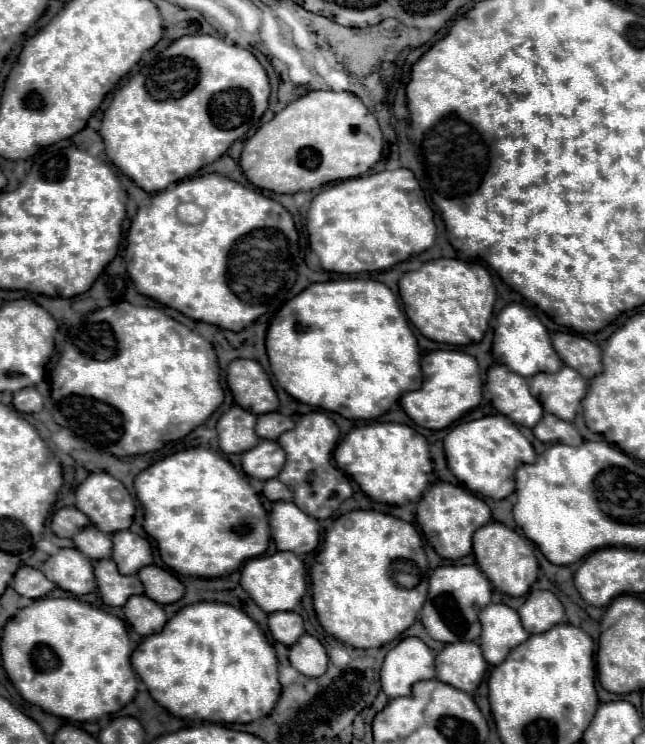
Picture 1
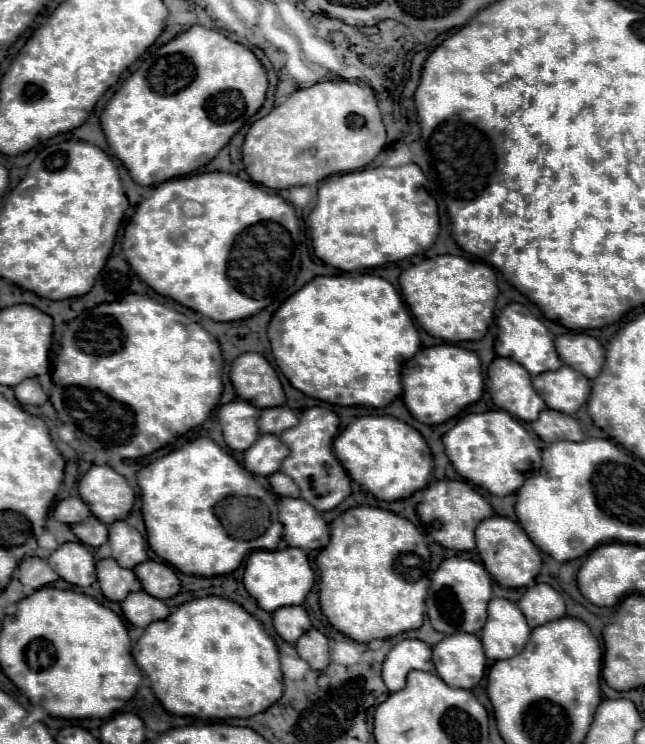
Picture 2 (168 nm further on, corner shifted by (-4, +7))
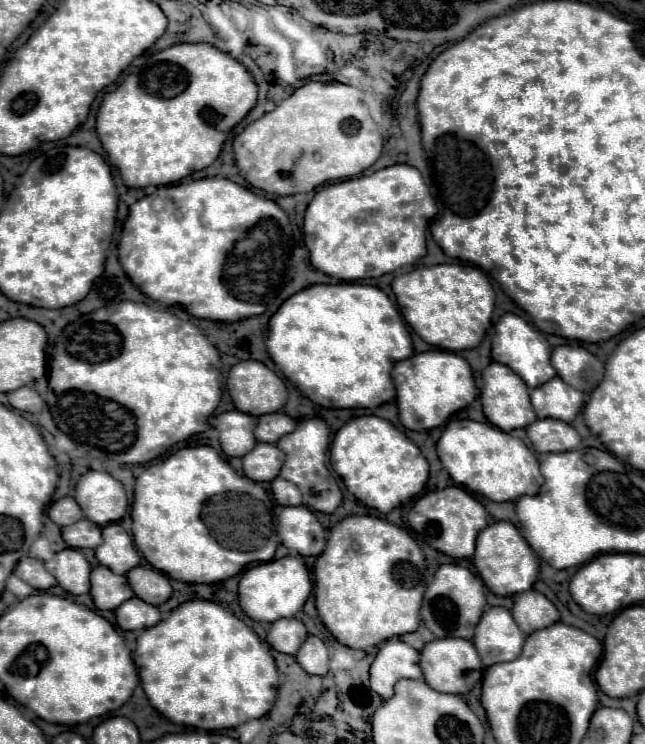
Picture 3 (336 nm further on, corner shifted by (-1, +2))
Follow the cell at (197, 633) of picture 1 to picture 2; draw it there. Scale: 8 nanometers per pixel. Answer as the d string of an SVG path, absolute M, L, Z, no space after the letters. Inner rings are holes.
M200 597L182 603L170 617L150 623L132 649L138 667L152 681L152 691L166 711L198 719L252 717L282 697L282 671L274 639L242 605L224 597Z

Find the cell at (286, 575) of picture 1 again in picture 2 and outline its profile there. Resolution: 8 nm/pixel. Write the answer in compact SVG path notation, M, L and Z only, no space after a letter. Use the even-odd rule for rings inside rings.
M286 547L280 551L252 551L244 569L244 587L258 601L260 609L276 611L286 605L302 605L314 585L314 571L302 549Z

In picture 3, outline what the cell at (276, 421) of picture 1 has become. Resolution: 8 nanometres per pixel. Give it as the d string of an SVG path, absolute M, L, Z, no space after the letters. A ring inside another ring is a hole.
M275 412L275 414L267 414L267 416L259 416L259 424L255 428L255 438L259 442L267 442L267 444L277 444L277 440L289 432L293 432L297 426L295 420L291 420L287 414L283 412Z

